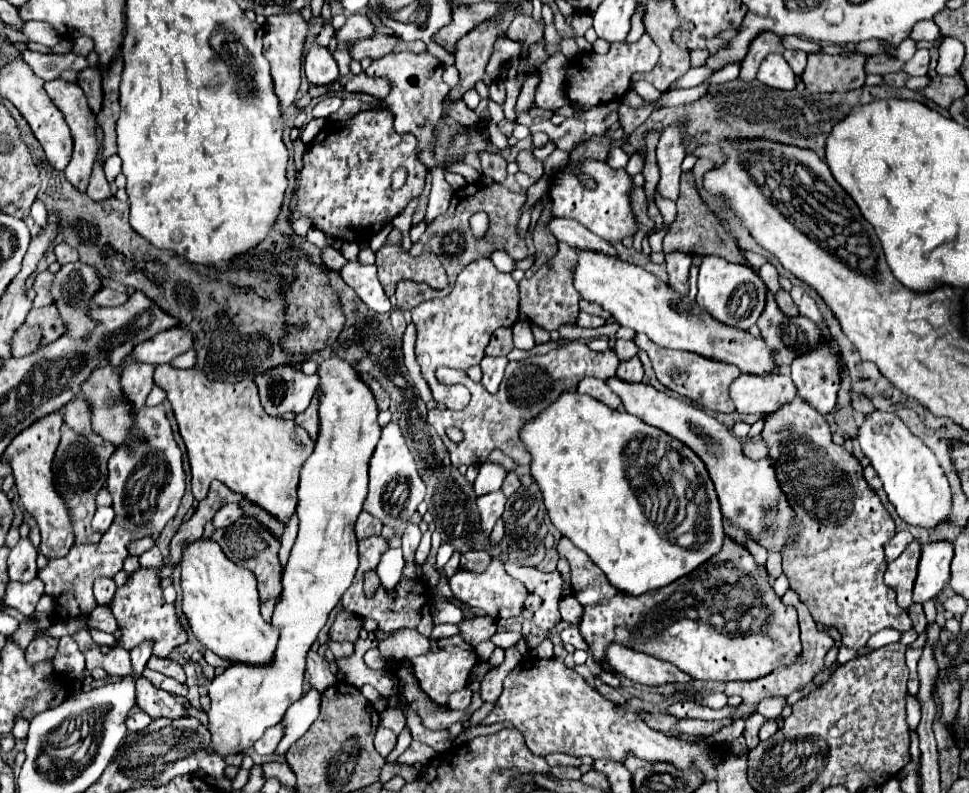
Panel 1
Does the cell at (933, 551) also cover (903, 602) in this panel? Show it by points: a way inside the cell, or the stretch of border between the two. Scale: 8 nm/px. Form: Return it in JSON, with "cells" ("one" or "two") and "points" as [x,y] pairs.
{"cells":"two","points":[[913,603],[913,587],[917,578],[917,567],[919,564],[919,559],[922,555],[921,543]]}

